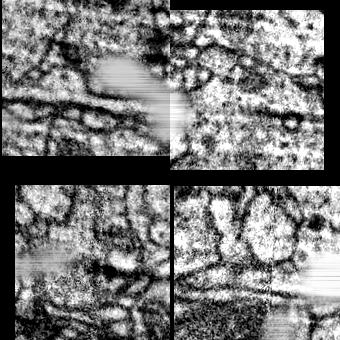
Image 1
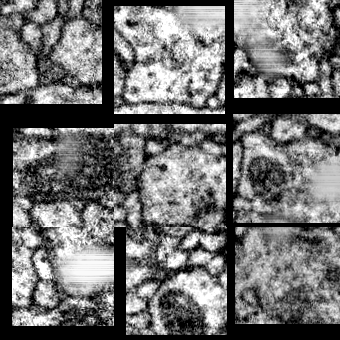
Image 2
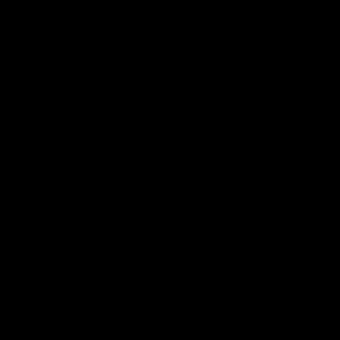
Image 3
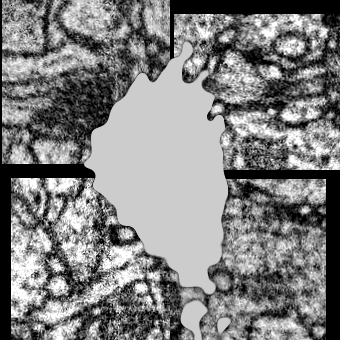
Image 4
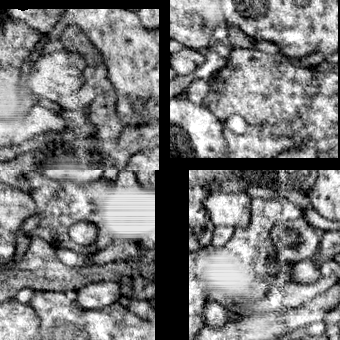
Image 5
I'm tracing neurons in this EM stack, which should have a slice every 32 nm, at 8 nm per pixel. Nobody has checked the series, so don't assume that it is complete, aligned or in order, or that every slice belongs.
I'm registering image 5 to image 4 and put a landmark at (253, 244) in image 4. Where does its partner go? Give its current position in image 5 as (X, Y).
(267, 90)

